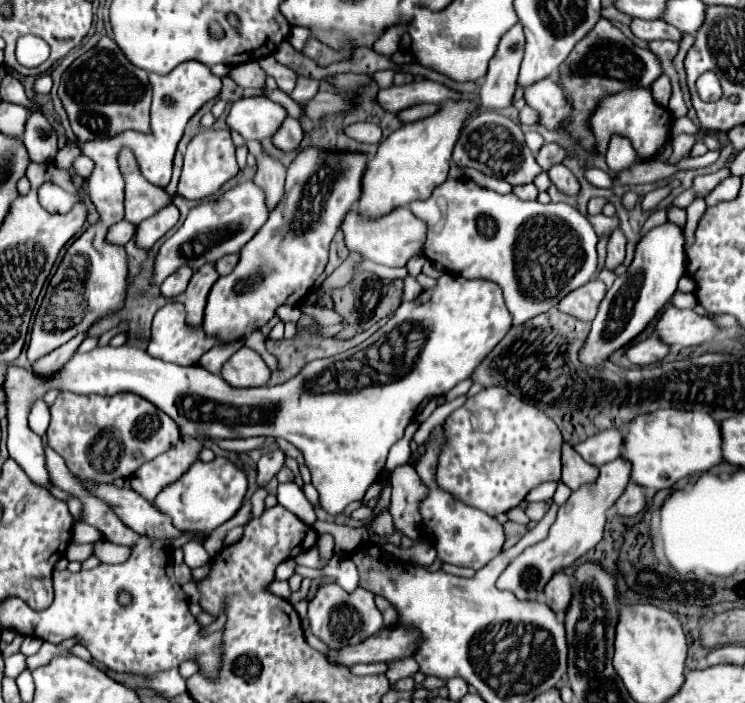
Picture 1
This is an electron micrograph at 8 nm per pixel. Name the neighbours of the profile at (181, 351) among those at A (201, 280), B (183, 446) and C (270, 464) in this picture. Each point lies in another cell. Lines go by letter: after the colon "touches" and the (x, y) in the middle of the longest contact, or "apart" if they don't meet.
A: touches (185, 319)
B: apart
C: apart

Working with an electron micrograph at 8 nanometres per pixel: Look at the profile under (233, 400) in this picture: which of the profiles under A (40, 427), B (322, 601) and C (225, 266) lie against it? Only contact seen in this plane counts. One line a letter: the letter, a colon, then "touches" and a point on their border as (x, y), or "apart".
A: touches (28, 418)
B: apart
C: apart

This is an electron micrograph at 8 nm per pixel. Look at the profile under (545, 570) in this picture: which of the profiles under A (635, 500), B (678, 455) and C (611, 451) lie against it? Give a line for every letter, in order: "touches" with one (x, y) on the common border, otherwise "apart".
A: touches (619, 496)
B: touches (630, 467)
C: touches (607, 462)

